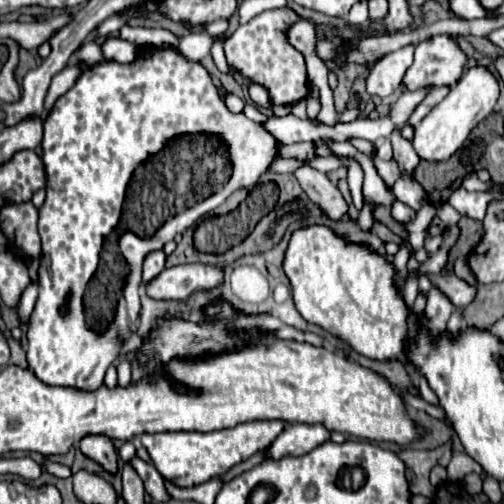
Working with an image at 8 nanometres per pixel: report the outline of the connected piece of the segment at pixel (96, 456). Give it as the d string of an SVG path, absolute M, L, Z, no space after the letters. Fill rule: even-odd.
M83 436L83 440L79 442L79 448L85 456L99 462L105 470L109 472L117 470L115 446L111 440L107 440L107 436Z

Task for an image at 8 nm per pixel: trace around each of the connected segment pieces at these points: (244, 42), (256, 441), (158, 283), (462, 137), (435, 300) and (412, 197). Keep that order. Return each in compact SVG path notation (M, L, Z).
M291 8L265 10L251 22L239 26L225 42L225 56L231 74L239 74L253 84L263 86L269 92L269 102L273 106L293 106L309 94L309 80L305 70L303 54L289 44L287 32L301 18Z
M265 420L265 422L245 422L233 428L217 432L159 432L141 434L141 442L147 448L153 466L163 478L169 478L175 486L189 488L209 482L211 478L223 476L235 464L251 458L259 450L265 450L281 432L289 426L285 420Z
M187 264L165 268L155 280L145 284L145 292L157 300L183 300L195 290L207 290L223 280L223 270L219 266Z
M487 66L469 68L463 74L463 78L451 88L451 92L423 118L419 126L415 126L413 146L419 158L437 162L451 158L453 152L457 152L463 146L469 132L495 110L497 98L499 98L499 82L493 76L493 72Z
M431 286L425 312L427 312L427 318L429 318L427 330L431 330L433 334L439 334L447 326L447 320L453 312L453 304L451 304L451 300L447 300L447 296L443 296L443 292L439 292L439 288Z
M401 176L401 178L393 184L393 192L395 192L395 196L397 196L399 202L411 206L413 210L419 210L419 208L427 202L425 190L423 190L411 176Z

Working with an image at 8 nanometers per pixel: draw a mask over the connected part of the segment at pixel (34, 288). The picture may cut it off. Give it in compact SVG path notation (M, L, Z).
M31 280L29 286L27 286L25 292L23 292L23 298L21 298L21 308L19 308L19 312L21 312L21 318L23 318L23 320L27 320L27 316L29 316L27 312L31 312L29 308L35 306L37 294L39 294L39 282L37 282L37 280Z

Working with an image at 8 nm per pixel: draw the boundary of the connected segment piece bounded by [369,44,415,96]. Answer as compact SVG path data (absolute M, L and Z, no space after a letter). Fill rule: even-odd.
M409 44L409 46L405 46L405 48L397 50L397 52L387 54L381 62L377 62L371 68L371 76L369 76L371 94L389 96L399 88L405 70L413 62L413 50L415 50L415 46Z

